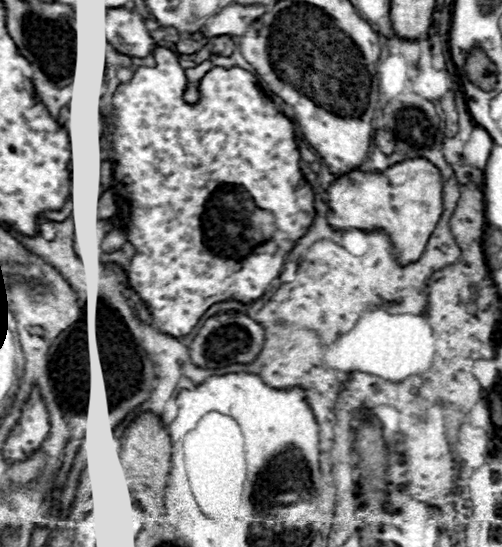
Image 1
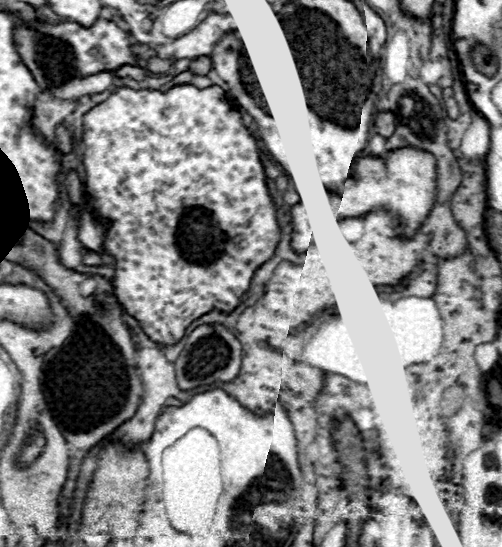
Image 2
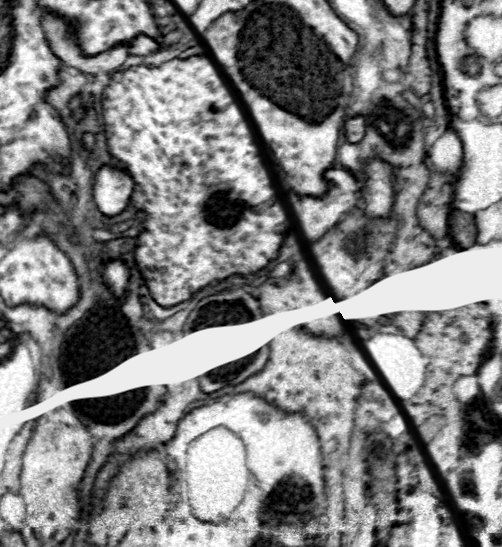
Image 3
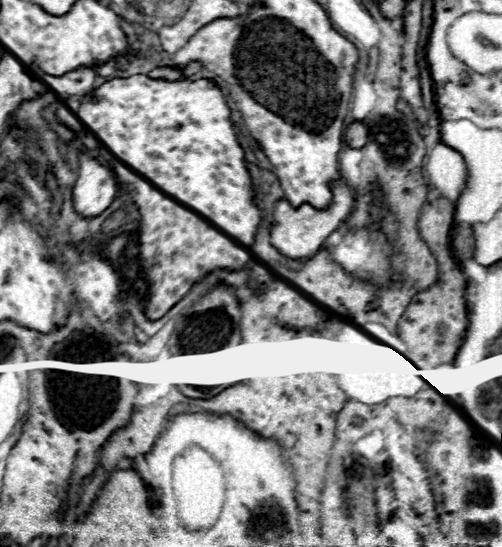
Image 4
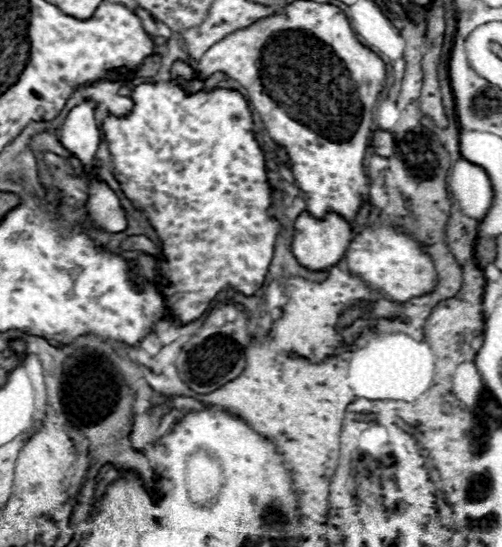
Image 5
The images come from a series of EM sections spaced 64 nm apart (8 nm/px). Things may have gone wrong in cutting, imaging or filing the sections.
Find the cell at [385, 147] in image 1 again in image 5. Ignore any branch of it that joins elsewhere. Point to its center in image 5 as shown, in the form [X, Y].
[384, 143]

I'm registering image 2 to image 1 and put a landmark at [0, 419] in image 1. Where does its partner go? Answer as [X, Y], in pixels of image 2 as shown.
[0, 433]

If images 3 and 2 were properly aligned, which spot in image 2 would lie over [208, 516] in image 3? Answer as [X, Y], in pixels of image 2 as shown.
[185, 526]

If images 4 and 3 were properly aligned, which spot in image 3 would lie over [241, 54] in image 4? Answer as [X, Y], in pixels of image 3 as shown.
[246, 46]

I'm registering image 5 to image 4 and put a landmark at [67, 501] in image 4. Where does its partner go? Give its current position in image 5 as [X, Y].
[74, 500]

